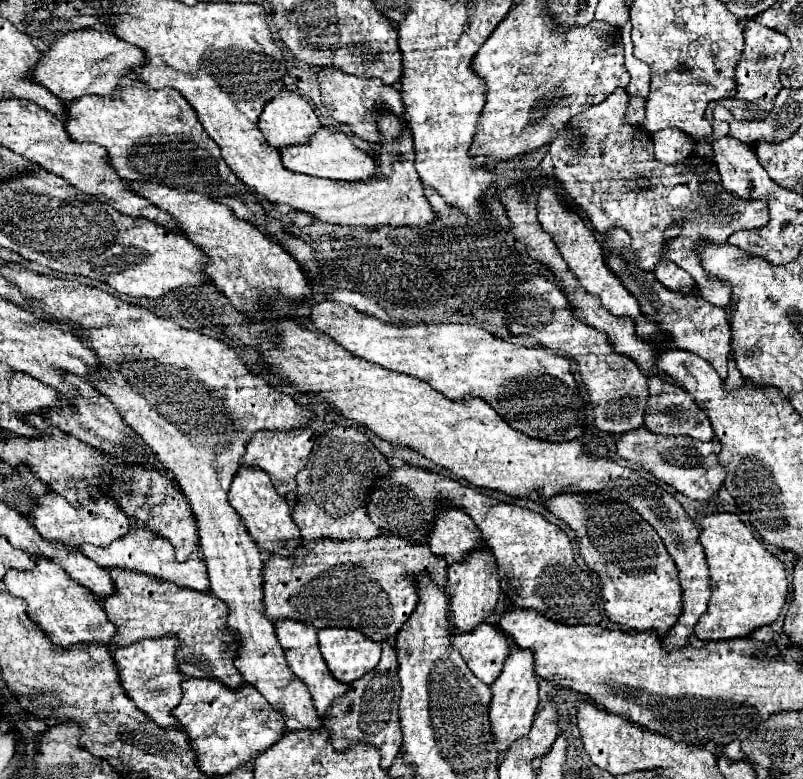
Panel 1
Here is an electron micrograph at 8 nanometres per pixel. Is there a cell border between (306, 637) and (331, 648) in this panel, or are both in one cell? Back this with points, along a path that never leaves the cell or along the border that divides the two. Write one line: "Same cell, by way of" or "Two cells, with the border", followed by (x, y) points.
Two cells, with the border (317, 629), (319, 649), (330, 672), (332, 672), (332, 676), (340, 682), (349, 685)

